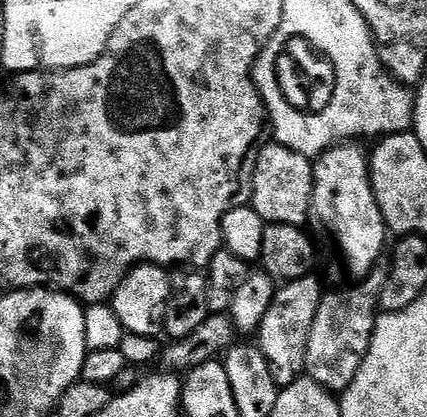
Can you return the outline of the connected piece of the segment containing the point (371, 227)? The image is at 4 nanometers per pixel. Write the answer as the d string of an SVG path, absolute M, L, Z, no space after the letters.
M343 142L321 153L313 162L312 214L334 251L341 251L349 271L368 276L377 268L388 232L369 181L368 155L355 142Z

